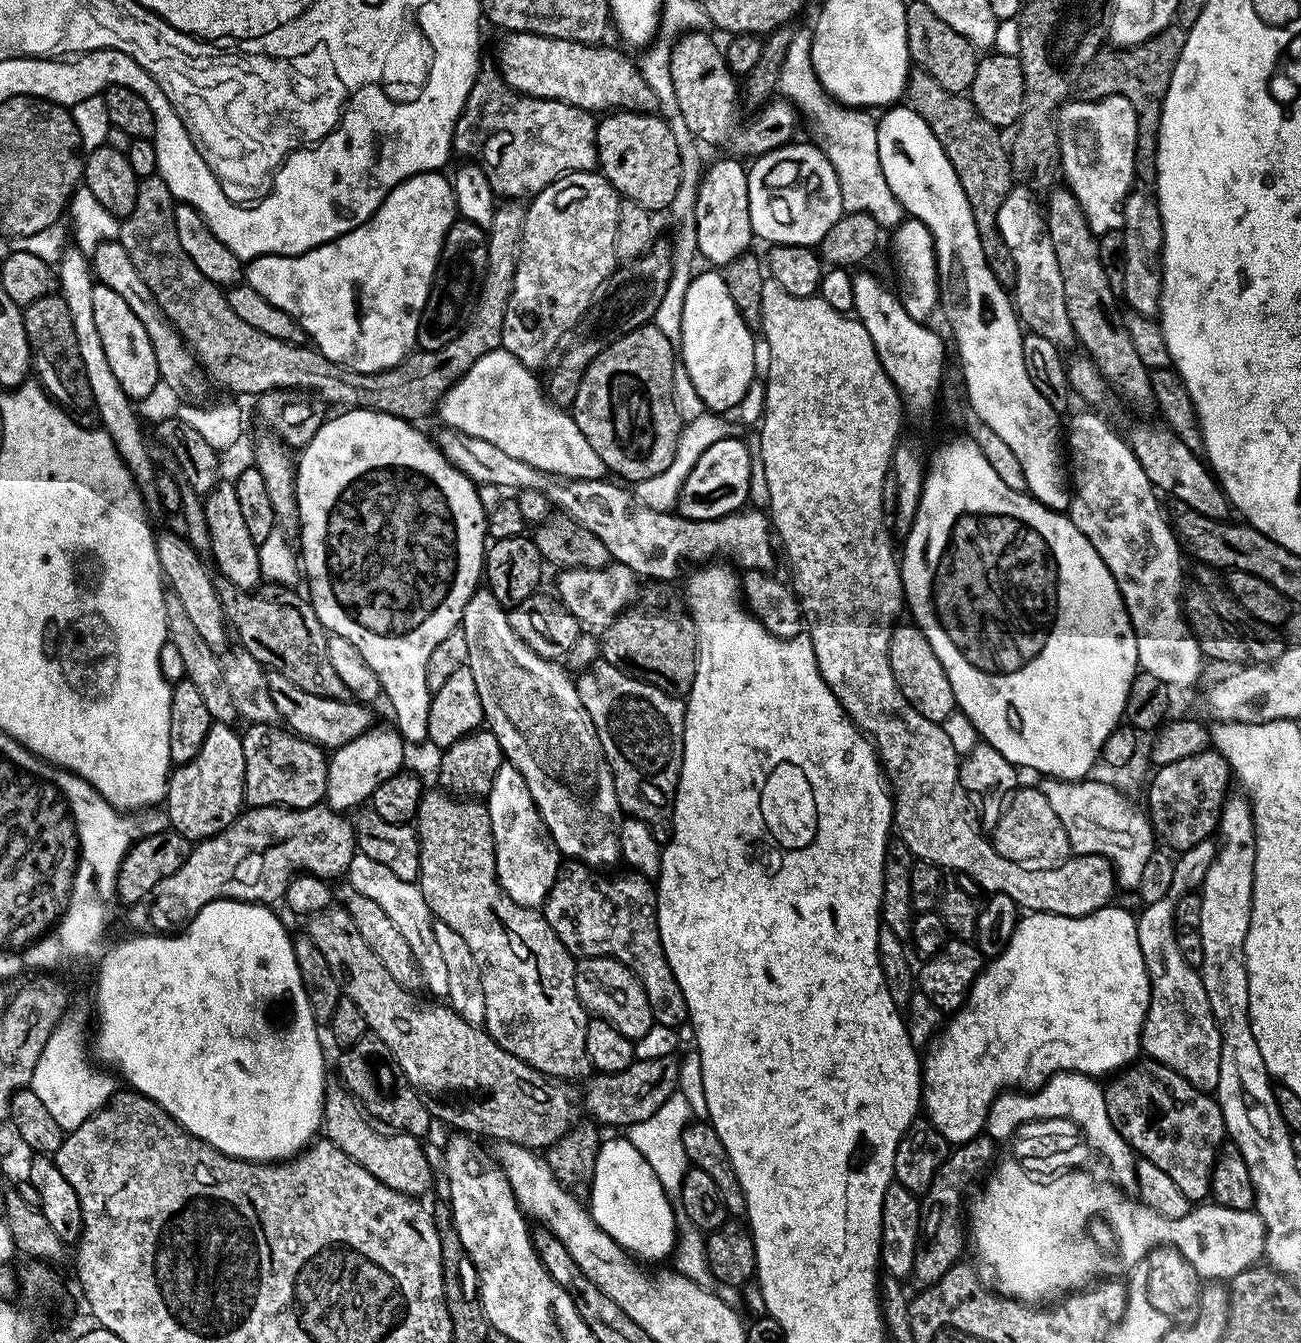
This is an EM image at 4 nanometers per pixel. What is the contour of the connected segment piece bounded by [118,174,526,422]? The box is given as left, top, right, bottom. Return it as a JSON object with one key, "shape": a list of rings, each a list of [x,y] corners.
{"shape":[[[159,174],[155,176],[145,176],[140,180],[138,186],[138,198],[134,210],[129,216],[123,217],[120,225],[120,235],[118,237],[120,245],[130,254],[134,262],[134,267],[138,269],[138,274],[146,286],[150,286],[150,294],[158,302],[166,314],[166,318],[172,323],[177,332],[180,333],[184,343],[191,348],[205,376],[213,385],[221,384],[224,388],[229,388],[232,392],[249,392],[256,396],[259,392],[271,394],[281,390],[297,390],[301,388],[301,393],[311,394],[319,398],[325,405],[340,404],[341,409],[365,408],[374,410],[382,414],[397,416],[409,422],[420,422],[423,416],[428,416],[437,411],[440,399],[486,354],[497,351],[502,342],[502,318],[506,318],[506,302],[512,293],[514,286],[514,270],[518,268],[518,254],[520,253],[520,243],[522,242],[522,230],[524,229],[525,205],[520,202],[500,202],[494,210],[494,218],[491,226],[486,230],[488,238],[488,257],[486,258],[486,274],[480,287],[480,294],[476,297],[476,305],[472,311],[472,317],[464,324],[464,329],[442,350],[416,350],[409,354],[398,366],[387,368],[381,372],[355,372],[345,368],[343,364],[330,362],[321,352],[317,352],[315,347],[305,346],[304,344],[291,344],[282,342],[278,338],[270,338],[270,334],[262,334],[262,330],[254,330],[254,326],[249,326],[247,322],[242,322],[234,310],[230,310],[225,289],[219,284],[210,282],[198,266],[194,266],[194,258],[182,250],[182,242],[178,242],[178,226],[174,226],[174,210],[178,201],[170,194],[170,186],[162,182]]]}

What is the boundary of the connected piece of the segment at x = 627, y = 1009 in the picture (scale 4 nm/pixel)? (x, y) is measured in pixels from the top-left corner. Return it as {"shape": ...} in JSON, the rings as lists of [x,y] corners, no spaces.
{"shape":[[[613,956],[583,957],[576,965],[574,986],[585,1012],[610,1022],[618,1034],[626,1034],[626,1038],[634,1042],[642,1038],[654,1023],[642,982]]]}

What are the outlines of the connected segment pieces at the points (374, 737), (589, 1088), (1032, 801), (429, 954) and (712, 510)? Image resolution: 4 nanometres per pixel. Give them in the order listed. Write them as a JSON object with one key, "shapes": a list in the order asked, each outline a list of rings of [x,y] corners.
{"shapes":[[[[374,726],[346,746],[335,749],[328,762],[327,807],[332,811],[348,812],[348,809],[356,807],[362,800],[369,801],[382,782],[403,769],[404,748],[405,741],[397,729]]],[[[668,1055],[653,1060],[635,1059],[629,1068],[621,1072],[593,1075],[584,1088],[584,1108],[598,1123],[613,1124],[616,1128],[627,1130],[632,1124],[649,1118],[672,1092],[677,1091],[679,1068],[680,1060],[675,1055]]],[[[1017,787],[995,820],[996,829],[990,832],[990,843],[1002,858],[1010,858],[1010,862],[1030,870],[1046,870],[1058,867],[1073,855],[1066,826],[1062,826],[1062,818],[1054,814],[1050,802],[1046,802],[1046,794],[1042,794],[1039,787]]],[[[357,854],[350,862],[346,880],[354,890],[358,890],[358,894],[370,898],[373,902],[378,902],[378,906],[386,910],[390,922],[394,922],[394,926],[402,930],[402,938],[406,938],[406,942],[410,942],[410,950],[414,950],[414,958],[420,968],[423,987],[425,989],[428,987],[436,995],[433,997],[447,997],[446,961],[438,951],[438,938],[434,938],[434,917],[419,887],[410,881],[403,881],[380,862],[361,854]]],[[[727,436],[702,450],[694,470],[686,474],[676,498],[675,511],[687,520],[717,520],[741,511],[750,500],[754,452],[736,436]]]]}

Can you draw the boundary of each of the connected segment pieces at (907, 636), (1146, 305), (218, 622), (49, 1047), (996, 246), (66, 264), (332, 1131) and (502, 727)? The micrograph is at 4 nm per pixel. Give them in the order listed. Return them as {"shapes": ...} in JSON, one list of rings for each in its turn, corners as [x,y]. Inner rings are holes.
{"shapes":[[[[900,622],[893,627],[888,643],[888,661],[894,674],[894,682],[902,698],[906,698],[906,702],[910,702],[910,706],[914,706],[914,710],[918,710],[922,718],[930,718],[930,722],[943,724],[952,712],[957,711],[950,678],[946,678],[946,670],[942,670],[938,654],[934,654],[930,642],[926,642],[926,634],[922,634],[915,623],[907,623]]],[[[1136,186],[1128,193],[1124,203],[1124,273],[1122,274],[1122,300],[1131,311],[1155,317],[1160,311],[1160,253],[1164,251],[1164,223],[1156,197],[1147,187]]],[[[179,531],[176,532],[155,533],[156,553],[163,579],[167,587],[182,601],[187,616],[194,622],[207,645],[217,654],[223,653],[223,648],[228,644],[229,629],[226,627],[224,608],[220,605],[217,587],[214,585],[214,580],[212,584],[207,568],[200,561],[203,560],[201,553],[197,552],[192,543]]],[[[65,1018],[50,1034],[50,1042],[42,1049],[42,1058],[38,1058],[38,1066],[34,1066],[34,1078],[30,1085],[34,1094],[42,1098],[46,1110],[66,1130],[82,1126],[86,1118],[90,1118],[104,1107],[114,1095],[112,1080],[104,1072],[95,1072],[90,1059],[90,1036],[84,1033],[84,1024],[80,1020]]],[[[916,70],[909,75],[906,100],[926,122],[926,126],[934,130],[934,138],[938,138],[942,150],[946,150],[946,158],[950,158],[950,166],[954,166],[954,174],[958,174],[962,190],[966,190],[966,202],[970,202],[974,226],[978,226],[978,238],[982,242],[982,254],[986,254],[988,268],[1000,284],[1015,285],[1012,251],[998,230],[998,210],[1002,210],[1002,202],[1006,202],[1006,196],[1014,187],[1010,152],[1005,141],[1004,144],[1000,141],[1001,133],[976,112],[967,95],[938,86],[938,82],[934,82],[934,78],[925,72]]],[[[72,246],[61,255],[58,261],[58,292],[64,297],[66,307],[70,310],[70,319],[74,321],[74,338],[78,338],[78,355],[82,357],[82,367],[86,370],[86,378],[90,381],[90,394],[94,394],[94,412],[98,417],[99,427],[108,433],[116,443],[122,462],[130,470],[136,480],[136,487],[144,498],[145,505],[159,505],[156,477],[158,468],[152,465],[152,452],[144,442],[144,434],[140,430],[140,422],[136,418],[133,400],[126,390],[118,386],[118,378],[114,378],[114,370],[110,370],[110,362],[106,359],[106,350],[102,350],[102,338],[98,334],[98,325],[94,323],[94,277],[89,257],[79,248]]],[[[339,1082],[329,1083],[324,1090],[323,1135],[342,1154],[354,1158],[358,1166],[370,1170],[386,1186],[399,1192],[424,1192],[432,1184],[432,1172],[428,1169],[428,1156],[419,1139],[403,1134],[383,1136],[379,1127],[371,1128],[367,1124],[365,1113],[355,1096]],[[365,1120],[365,1121],[364,1121]],[[413,1188],[413,1189],[412,1189]],[[416,1191],[416,1192],[415,1192]]],[[[477,590],[470,602],[466,602],[462,630],[466,634],[468,647],[466,666],[474,674],[478,698],[482,698],[487,731],[493,732],[498,738],[505,761],[522,774],[555,850],[561,857],[583,858],[592,866],[610,863],[612,852],[604,843],[617,835],[622,809],[616,797],[612,771],[590,714],[586,714],[582,706],[576,680],[568,677],[555,664],[555,659],[530,650],[530,646],[522,642],[518,634],[514,634],[505,605],[497,602],[490,591]]]]}

